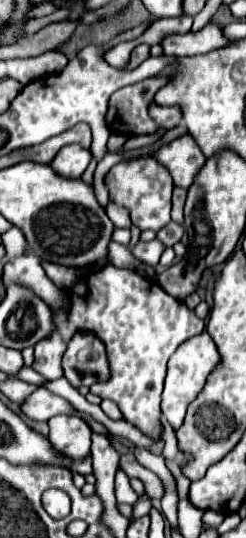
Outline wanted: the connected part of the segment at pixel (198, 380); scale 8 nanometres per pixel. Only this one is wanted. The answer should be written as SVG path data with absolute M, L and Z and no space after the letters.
M207 332L197 334L195 338L189 338L171 356L169 368L167 368L167 378L165 378L161 410L163 410L163 416L169 420L169 424L175 430L179 430L179 426L183 424L187 406L197 398L199 390L203 390L203 386L207 382L207 374L211 374L211 370L215 370L215 366L219 366L219 350L217 350L215 342L211 342Z

